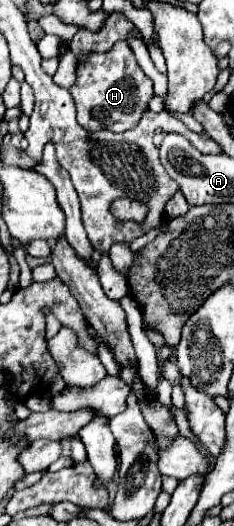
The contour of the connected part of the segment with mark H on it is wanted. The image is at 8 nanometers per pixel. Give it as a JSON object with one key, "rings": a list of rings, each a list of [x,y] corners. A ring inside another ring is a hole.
{"rings":[[[116,41],[114,47],[106,53],[88,53],[86,61],[76,65],[76,81],[74,85],[68,89],[74,105],[76,105],[76,119],[78,125],[88,129],[88,131],[100,131],[100,129],[110,129],[116,133],[122,133],[130,127],[134,127],[138,123],[138,117],[142,117],[142,113],[148,109],[148,99],[152,97],[152,81],[142,73],[142,69],[138,67],[134,53],[130,51],[126,41]]]}

